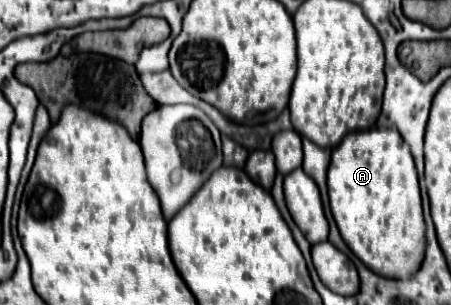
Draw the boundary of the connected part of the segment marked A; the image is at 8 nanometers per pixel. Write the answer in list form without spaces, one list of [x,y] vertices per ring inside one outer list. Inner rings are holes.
[[[394,129],[352,131],[332,149],[328,197],[334,221],[352,253],[382,277],[408,279],[424,259],[424,217],[410,147]]]

